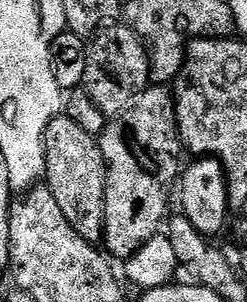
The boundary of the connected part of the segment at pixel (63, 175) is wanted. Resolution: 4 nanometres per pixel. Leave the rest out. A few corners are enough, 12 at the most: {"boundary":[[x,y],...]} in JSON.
{"boundary":[[61,116],[44,137],[46,188],[70,228],[104,237],[99,141]]}

